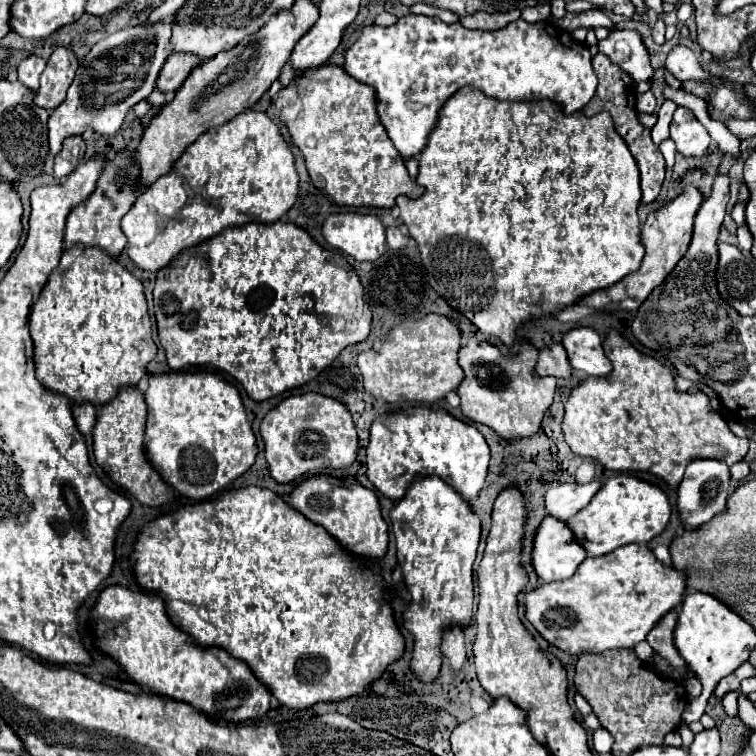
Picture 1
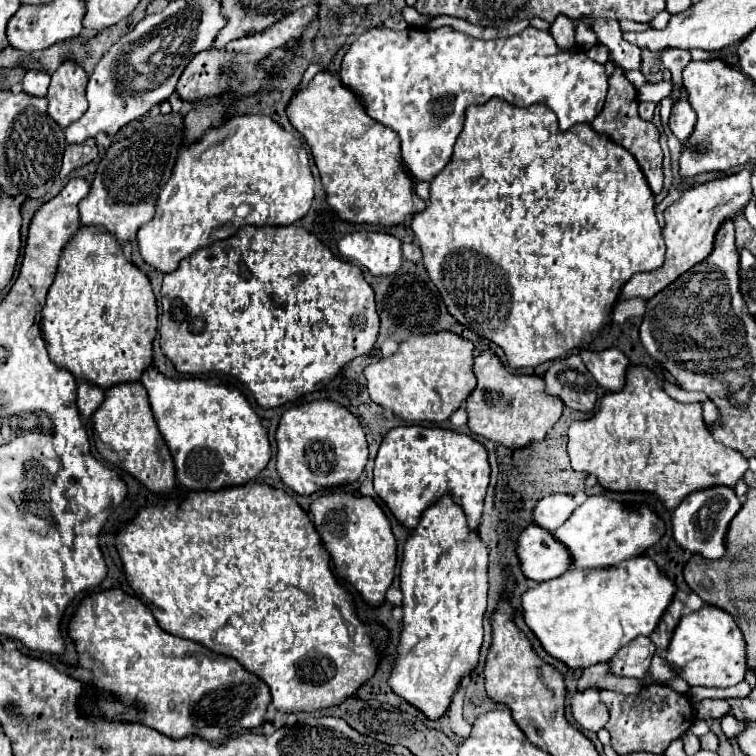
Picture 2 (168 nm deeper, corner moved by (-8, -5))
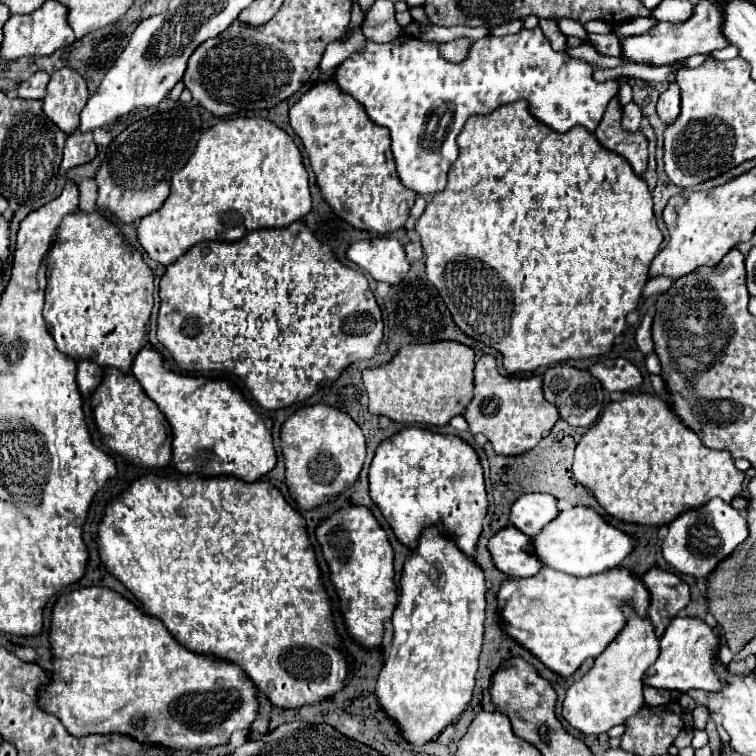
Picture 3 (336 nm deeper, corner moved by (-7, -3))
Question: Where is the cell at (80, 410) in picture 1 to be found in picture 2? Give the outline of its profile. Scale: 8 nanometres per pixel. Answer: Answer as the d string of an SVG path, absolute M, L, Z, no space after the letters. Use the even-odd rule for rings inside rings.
M80 383L78 385L78 411L82 419L90 419L94 411L102 405L104 401L104 391L100 387L94 387L90 383Z

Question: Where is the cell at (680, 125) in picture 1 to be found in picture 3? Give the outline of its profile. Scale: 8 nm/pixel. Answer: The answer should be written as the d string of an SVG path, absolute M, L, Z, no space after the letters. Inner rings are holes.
M669 83L669 89L665 93L661 93L659 101L657 101L657 113L659 113L661 121L671 123L679 115L679 103L681 103L679 85L677 83Z

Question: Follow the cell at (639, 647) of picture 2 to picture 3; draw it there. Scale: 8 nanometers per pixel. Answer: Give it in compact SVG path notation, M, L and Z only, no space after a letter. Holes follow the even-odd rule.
M623 605L623 609L625 613L629 613L629 621L625 623L625 629L595 659L593 667L567 689L563 701L565 721L573 729L581 731L583 735L607 733L611 727L623 725L633 713L641 711L643 707L641 677L659 657L659 639L655 635L649 617L637 617L631 605ZM621 651L629 651L629 655L623 655Z

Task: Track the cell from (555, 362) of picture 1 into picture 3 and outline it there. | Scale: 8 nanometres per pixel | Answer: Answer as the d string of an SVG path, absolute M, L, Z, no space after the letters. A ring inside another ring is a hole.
M567 363L549 367L543 373L543 393L549 403L557 405L561 419L565 419L573 427L589 427L595 423L595 419L601 413L603 389L601 389L601 383L597 381L597 377L593 377L589 371L569 367Z

